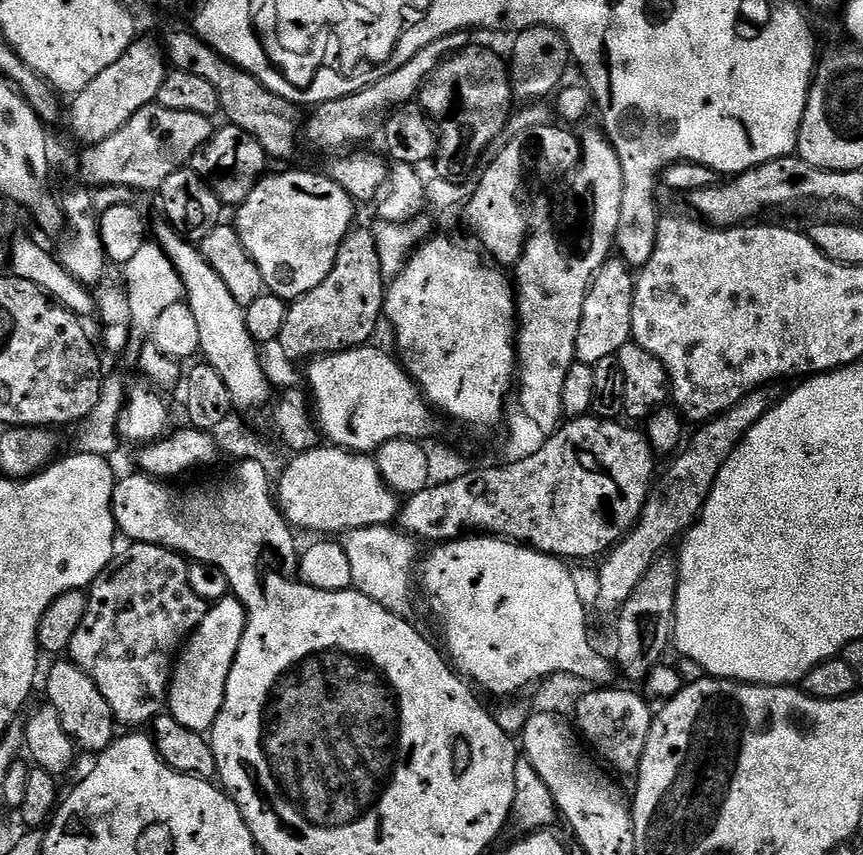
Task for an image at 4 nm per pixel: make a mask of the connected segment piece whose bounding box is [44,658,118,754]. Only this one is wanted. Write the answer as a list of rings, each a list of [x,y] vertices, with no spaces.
[[[60,658],[56,665],[48,672],[48,681],[44,688],[48,691],[47,703],[58,710],[58,718],[62,718],[62,730],[76,743],[81,753],[92,752],[99,754],[105,752],[118,735],[116,719],[112,717],[110,706],[106,706],[106,698],[98,691],[98,686],[86,678],[86,674],[71,659]]]

